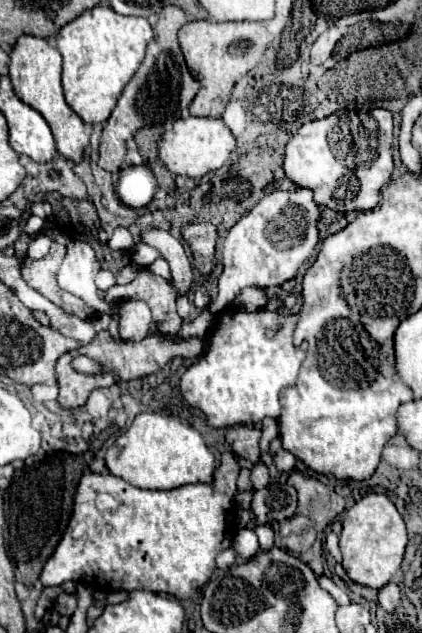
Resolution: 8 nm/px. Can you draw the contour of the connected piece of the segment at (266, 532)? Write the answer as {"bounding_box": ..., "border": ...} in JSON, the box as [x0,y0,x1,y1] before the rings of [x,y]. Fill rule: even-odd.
{"bounding_box":[254,524,274,550],"border":[[[268,524],[258,526],[254,532],[258,536],[258,544],[260,544],[262,550],[270,550],[274,546],[274,532],[272,532],[272,528]]]}

